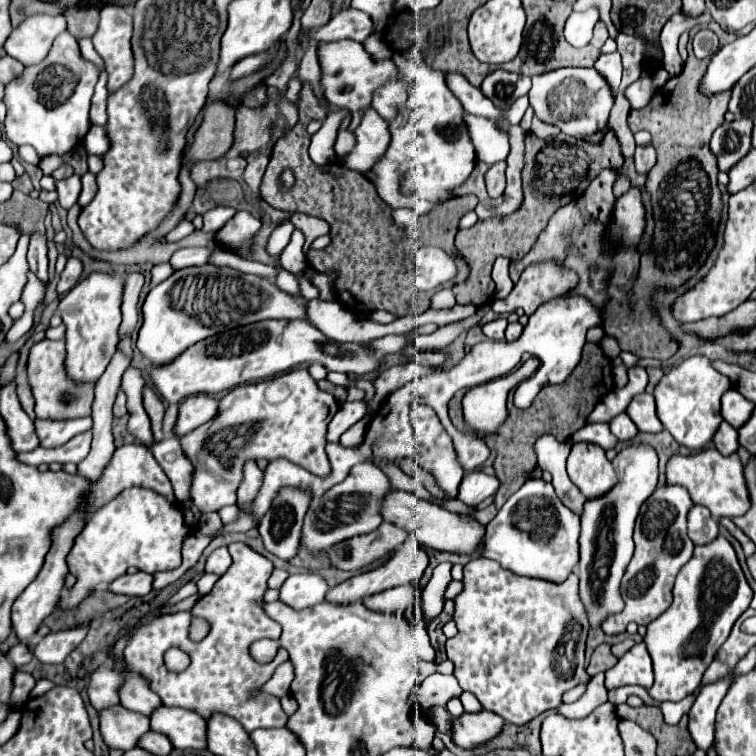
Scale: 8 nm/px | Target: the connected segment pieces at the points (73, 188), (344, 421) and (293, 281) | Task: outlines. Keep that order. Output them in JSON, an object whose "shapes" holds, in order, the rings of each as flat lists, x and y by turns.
{"shapes":[[[72,175,72,177,68,177,68,179,56,181,56,191,58,191,58,203,60,203,64,209,70,209,70,207,78,201,80,191,82,191,80,175]],[[354,401,354,403,344,403,338,413,332,417,330,425,328,425,328,433,326,433,326,441,328,443,336,443,340,439,340,435,352,427,356,421,360,421,366,415,366,405,362,401]],[[278,267,278,271,282,271,282,277,278,277,278,281,276,281,276,285,282,289,282,291,286,291,286,293,294,293,296,297,302,297,302,293,300,293,300,283,298,283,298,277,296,275,292,275,292,273,288,273,288,271,284,271,282,267]]]}

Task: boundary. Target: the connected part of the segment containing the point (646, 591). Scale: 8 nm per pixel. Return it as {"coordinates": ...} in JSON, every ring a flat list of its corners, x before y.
{"coordinates":[[664,485,658,487,642,505,640,515,636,519,634,529,634,543,636,551,634,557,624,573,622,581,622,593,626,607,622,613,608,617,604,621,602,631,606,635,620,635,626,631,628,623,648,625,656,617,660,617,672,603,672,587,678,571,688,563,694,551,694,543,688,537,688,511,692,509,692,499,688,491,680,485]]}

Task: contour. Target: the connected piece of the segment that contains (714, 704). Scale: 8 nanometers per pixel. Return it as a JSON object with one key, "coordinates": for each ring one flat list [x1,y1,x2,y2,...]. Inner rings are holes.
{"coordinates":[[718,681,702,687,688,713,690,715,688,731,698,749,707,752,714,743,714,717,726,691,728,691,728,681]]}

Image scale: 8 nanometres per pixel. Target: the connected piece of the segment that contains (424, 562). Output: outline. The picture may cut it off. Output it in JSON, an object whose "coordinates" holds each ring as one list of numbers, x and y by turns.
{"coordinates":[[408,539,400,549,396,549,396,553,384,565,380,565,380,567,376,567,372,571,360,573,360,575,348,579,348,581,336,585,334,589,330,589,328,595,326,595,326,601,334,603,334,605,362,603,370,595,376,595,376,593,382,593,386,589,392,589,392,587,398,587,398,585,406,585,406,583,412,583,412,581,420,579,424,575,426,567,428,567,428,555,424,553,422,545,416,539]]}

